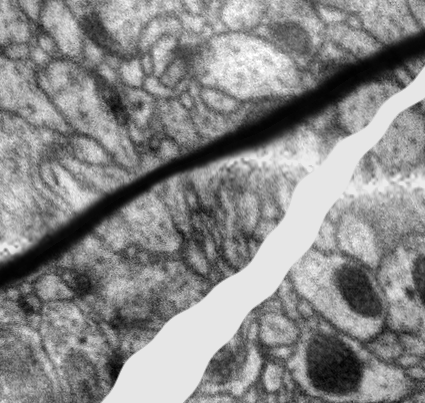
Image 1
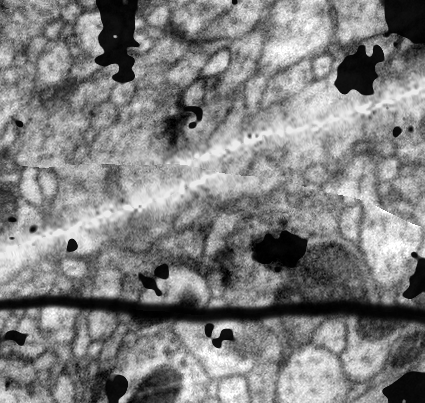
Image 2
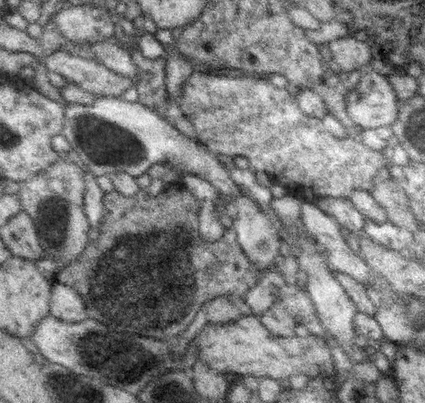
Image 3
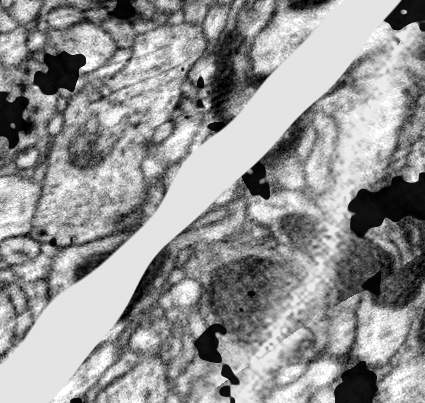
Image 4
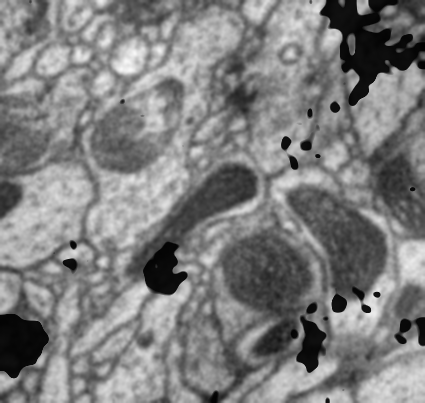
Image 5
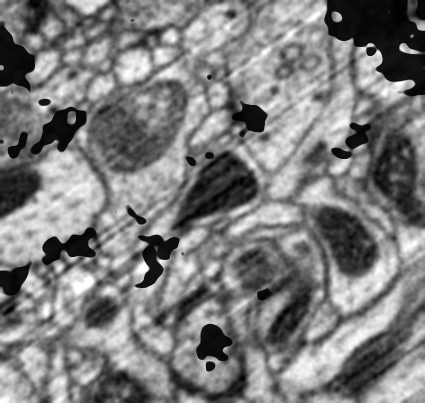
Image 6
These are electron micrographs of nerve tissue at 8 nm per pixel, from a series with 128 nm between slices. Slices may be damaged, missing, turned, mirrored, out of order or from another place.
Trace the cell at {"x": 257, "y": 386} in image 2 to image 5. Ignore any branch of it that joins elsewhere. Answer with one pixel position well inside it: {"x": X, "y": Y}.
{"x": 206, "y": 368}

